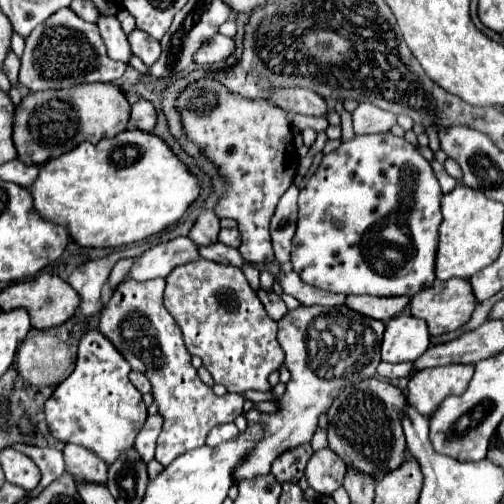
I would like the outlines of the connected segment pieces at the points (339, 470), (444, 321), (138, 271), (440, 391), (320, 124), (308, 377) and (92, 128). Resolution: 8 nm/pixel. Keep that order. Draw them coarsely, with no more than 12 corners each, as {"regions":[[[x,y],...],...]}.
{"regions":[[[330,448],[314,452],[306,478],[326,496],[342,486],[344,460]],[[464,278],[436,280],[410,300],[432,336],[462,328],[476,308]],[[188,236],[146,250],[130,270],[134,280],[168,276],[200,258]],[[474,364],[428,368],[408,382],[408,400],[424,416],[462,394]],[[292,116],[292,126],[306,126],[322,132],[328,128],[326,118]],[[298,306],[278,340],[292,378],[236,482],[312,440],[344,386],[376,374],[384,322]],[[114,84],[30,92],[14,146],[42,166],[80,142],[126,130]]]}

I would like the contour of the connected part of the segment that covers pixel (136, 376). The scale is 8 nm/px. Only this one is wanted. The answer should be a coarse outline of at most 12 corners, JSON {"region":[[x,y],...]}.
{"region":[[132,370],[132,382],[142,394],[150,392],[150,382],[142,372]]}

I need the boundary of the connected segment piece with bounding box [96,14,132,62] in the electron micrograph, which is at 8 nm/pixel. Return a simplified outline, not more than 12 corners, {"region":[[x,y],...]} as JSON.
{"region":[[100,14],[98,30],[112,60],[128,62],[132,50],[116,16]]}

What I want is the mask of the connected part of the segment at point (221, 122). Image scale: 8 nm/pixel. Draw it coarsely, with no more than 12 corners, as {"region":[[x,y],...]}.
{"region":[[202,78],[176,98],[218,168],[214,212],[240,254],[274,260],[270,218],[298,170],[292,126],[266,100]]}

